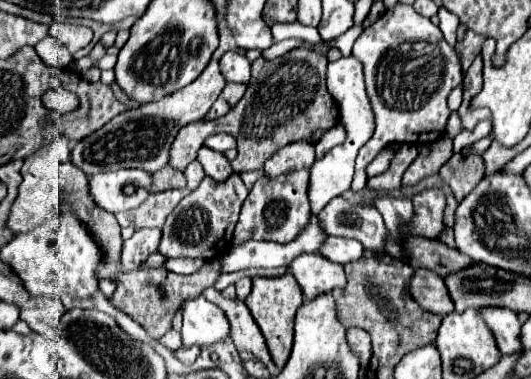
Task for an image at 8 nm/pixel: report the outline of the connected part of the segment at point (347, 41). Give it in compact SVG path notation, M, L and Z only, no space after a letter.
M354 25L344 34L340 35L336 39L328 41L329 48L337 48L341 51L342 55L347 57L352 54L352 47L355 40L363 31L362 25Z

